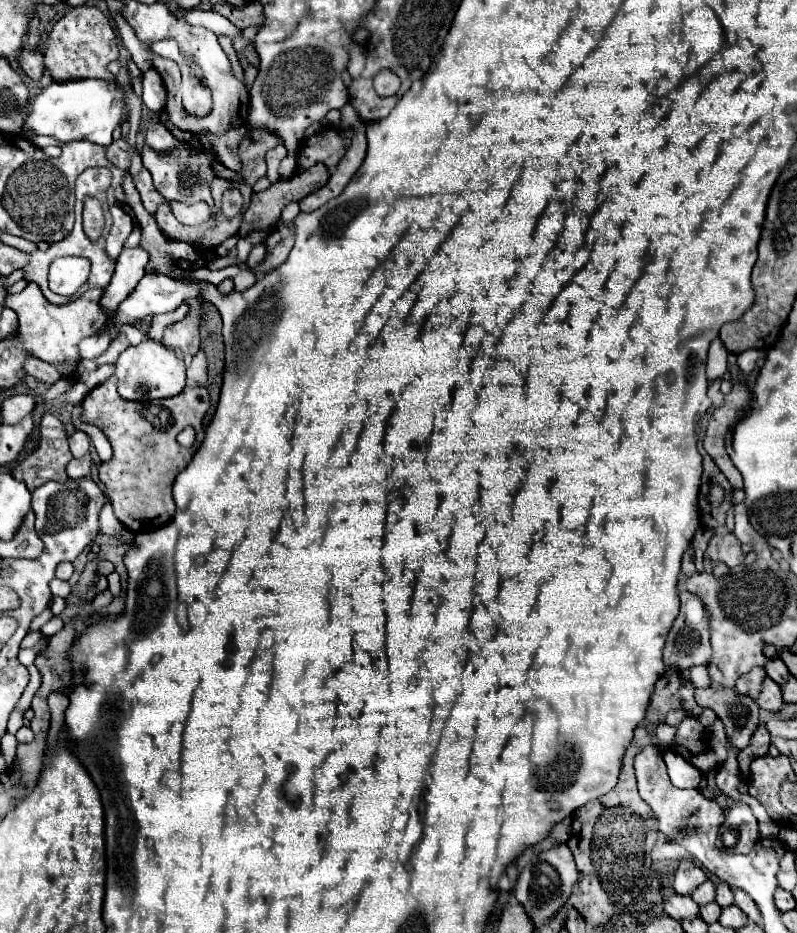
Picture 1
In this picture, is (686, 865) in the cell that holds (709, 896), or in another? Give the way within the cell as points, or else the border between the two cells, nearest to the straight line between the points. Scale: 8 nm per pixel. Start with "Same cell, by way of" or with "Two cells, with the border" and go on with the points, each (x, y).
Two cells, with the border (690, 895), (699, 886), (701, 886), (703, 882), (706, 882), (708, 880)

